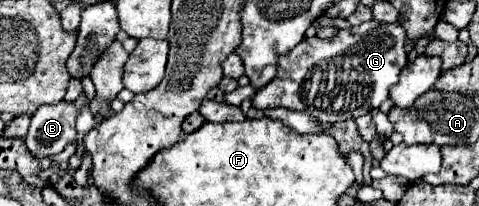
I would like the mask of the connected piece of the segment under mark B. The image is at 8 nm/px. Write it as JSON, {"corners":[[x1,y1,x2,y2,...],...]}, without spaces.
{"corners":[[85,94,75,102,59,102,55,106,39,106,31,116,25,144,33,158,47,158,61,152,69,142,75,140,75,118,77,110,85,104]]}

